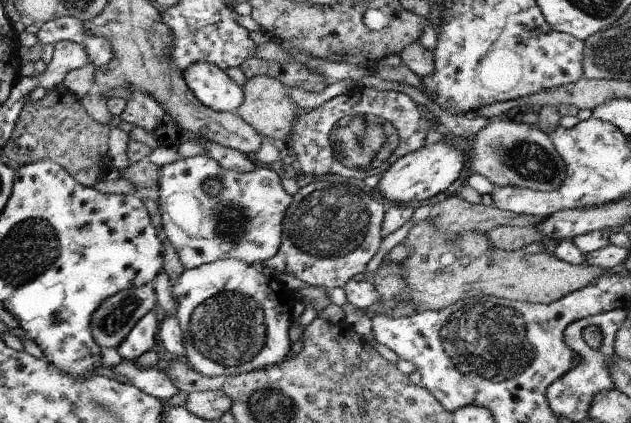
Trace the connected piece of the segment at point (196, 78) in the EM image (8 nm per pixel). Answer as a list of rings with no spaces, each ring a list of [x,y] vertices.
[[[192,63],[181,72],[181,77],[194,97],[212,111],[234,113],[236,107],[242,103],[240,86],[214,63]]]

